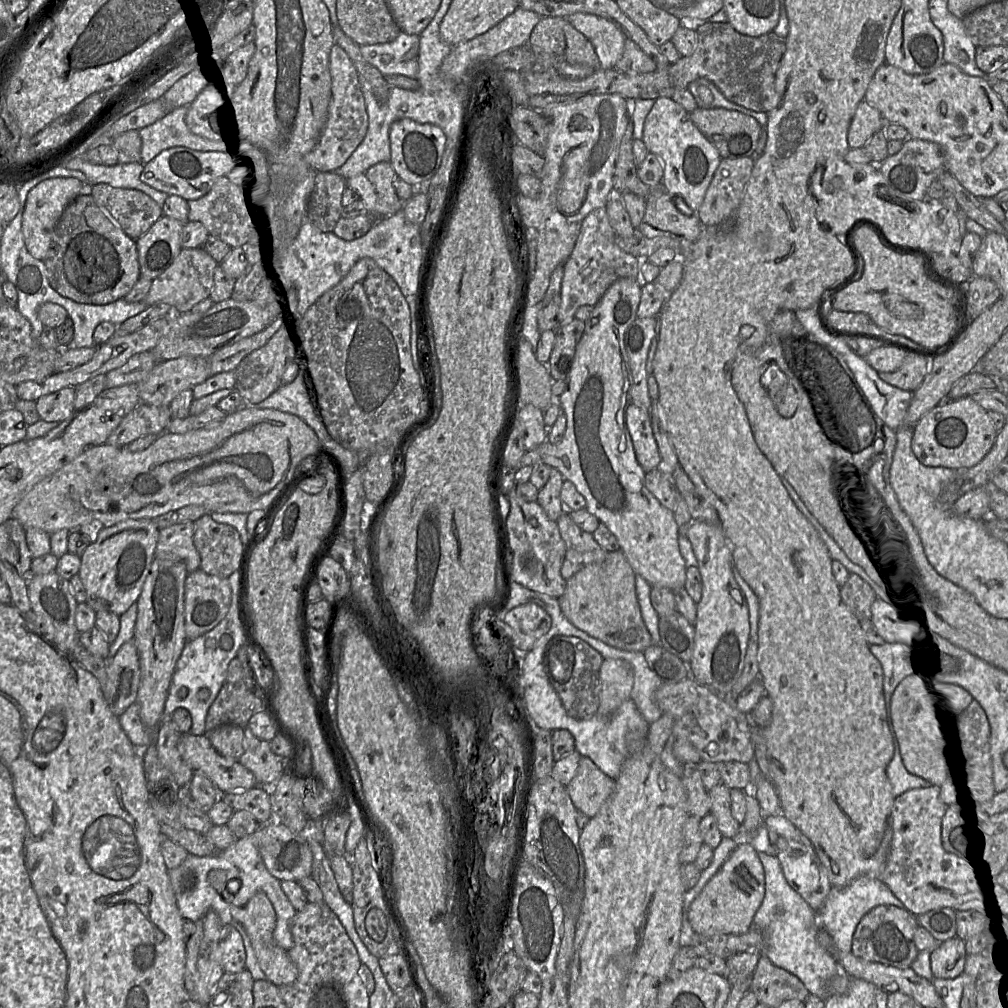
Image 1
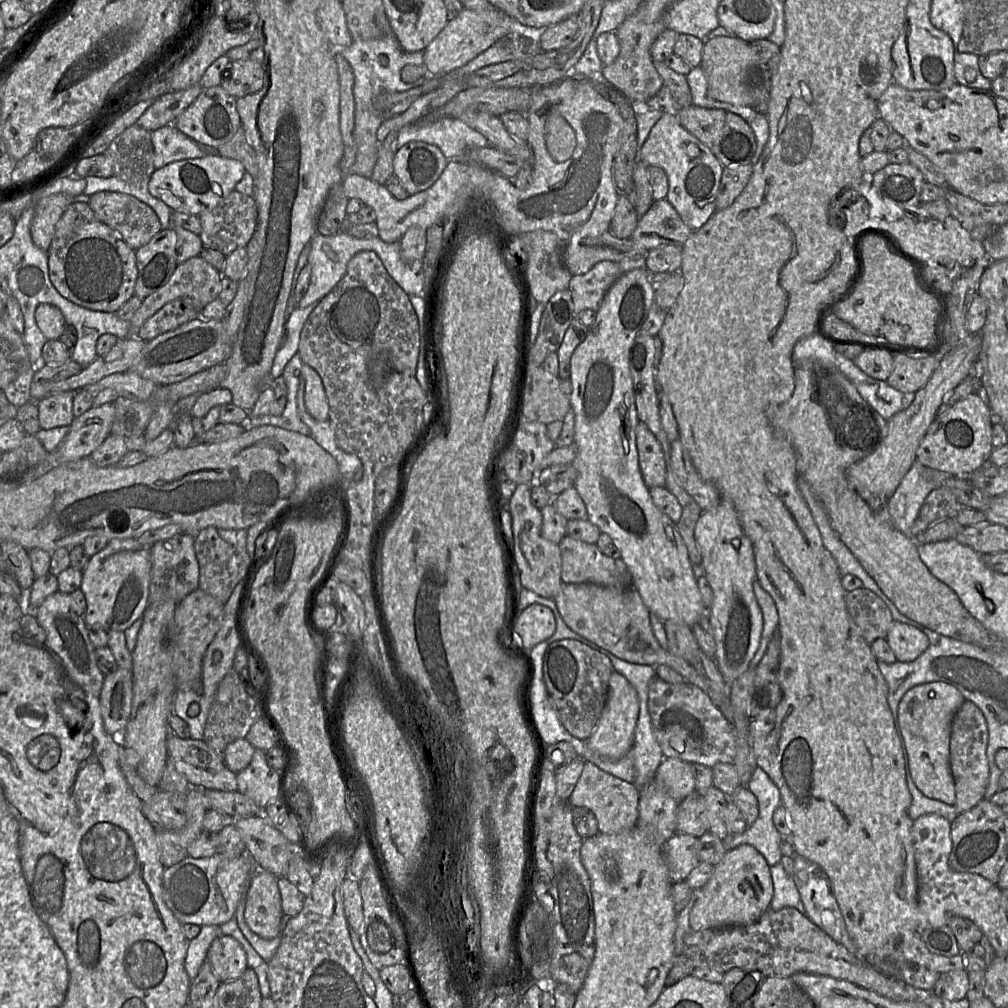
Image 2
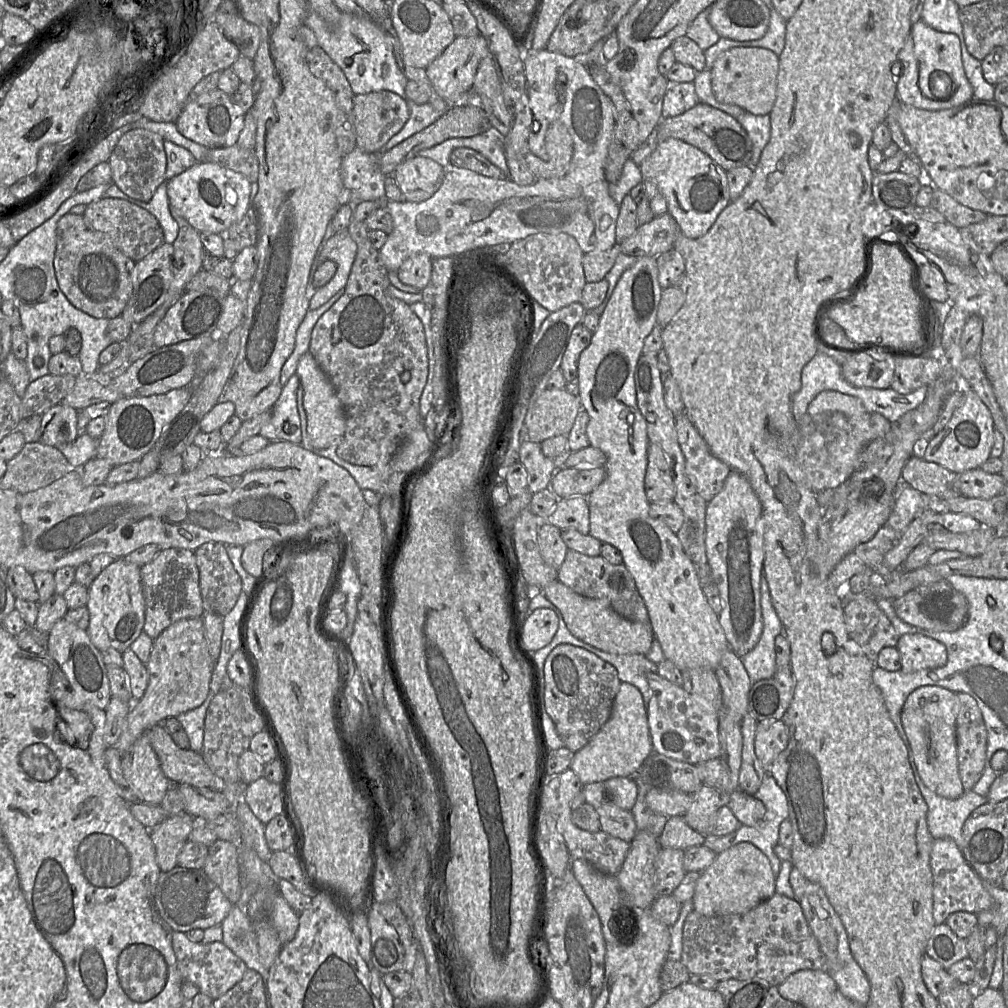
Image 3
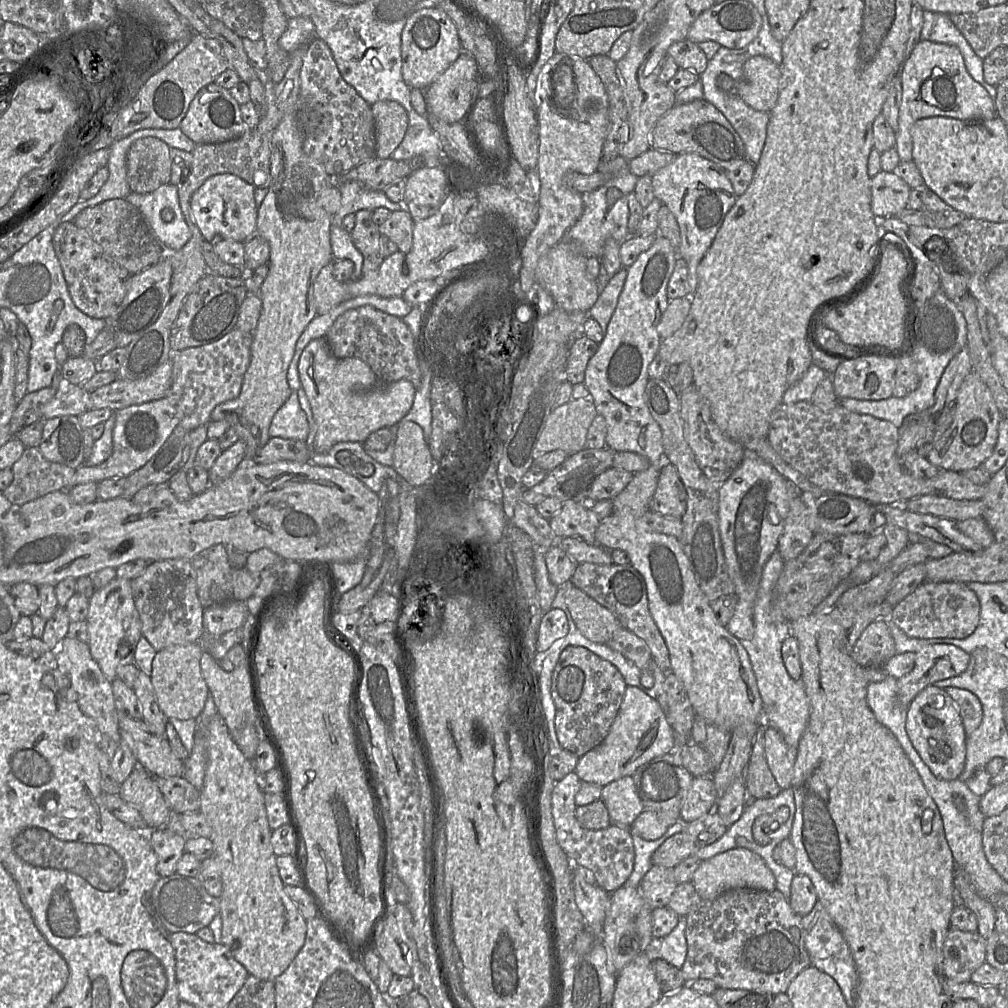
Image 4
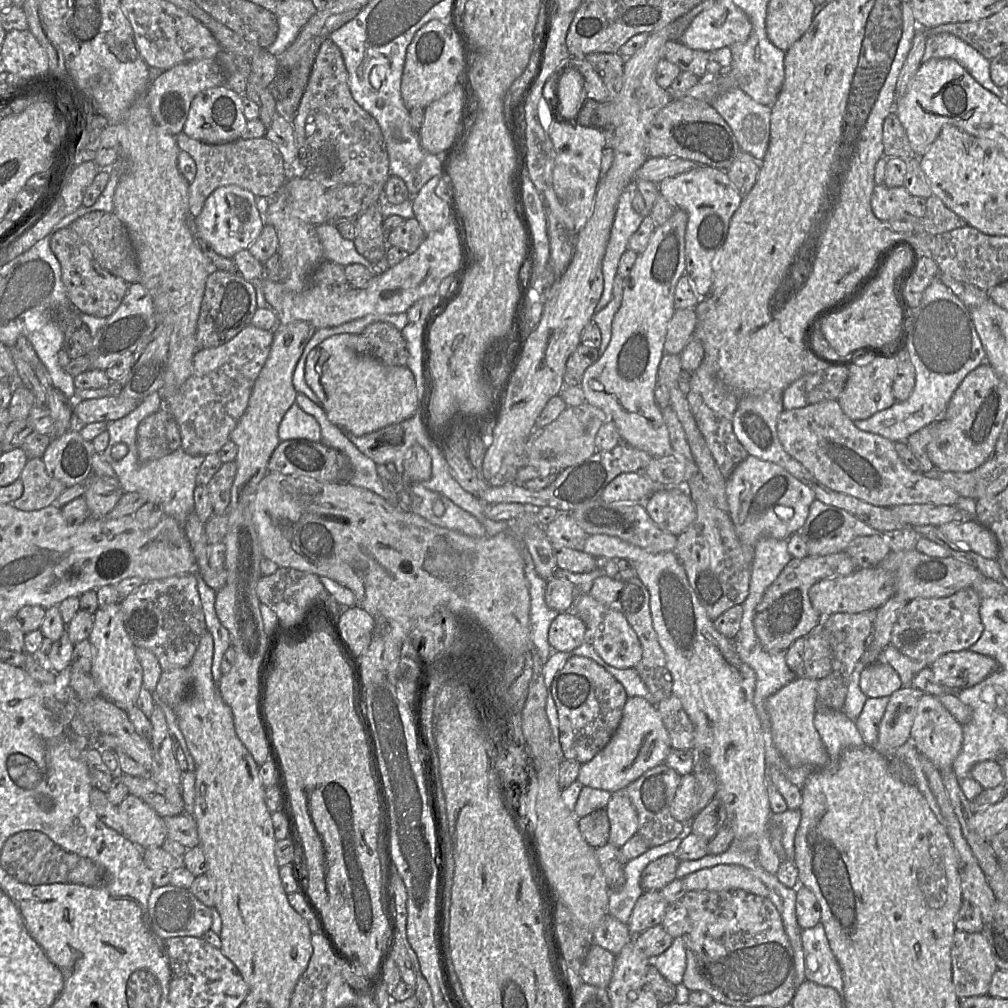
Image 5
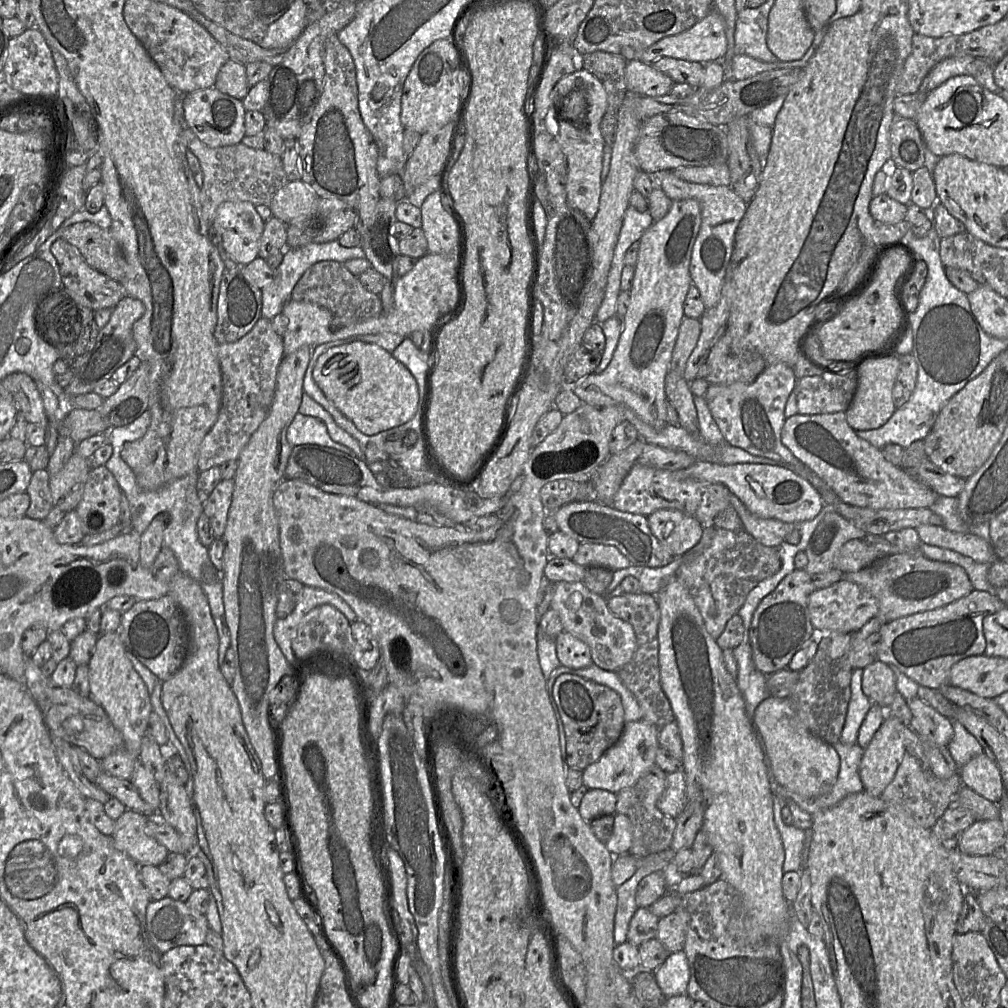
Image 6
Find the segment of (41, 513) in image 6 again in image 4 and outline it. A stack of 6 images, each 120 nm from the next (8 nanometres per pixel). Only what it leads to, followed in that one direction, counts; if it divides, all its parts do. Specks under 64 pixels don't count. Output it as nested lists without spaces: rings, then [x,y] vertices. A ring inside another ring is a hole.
[[[35,447],[25,448],[11,470],[13,480],[2,494],[18,505],[54,491],[69,490],[76,473],[76,469],[47,460]]]

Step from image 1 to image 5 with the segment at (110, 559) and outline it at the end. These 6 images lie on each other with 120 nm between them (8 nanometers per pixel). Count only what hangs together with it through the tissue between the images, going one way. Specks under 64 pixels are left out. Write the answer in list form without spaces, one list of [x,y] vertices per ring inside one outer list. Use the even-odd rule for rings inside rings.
[[[120,603],[98,607],[93,614],[93,628],[89,641],[93,650],[91,674],[100,695],[127,712],[137,703],[143,686],[143,669],[137,658],[136,647],[124,626]]]

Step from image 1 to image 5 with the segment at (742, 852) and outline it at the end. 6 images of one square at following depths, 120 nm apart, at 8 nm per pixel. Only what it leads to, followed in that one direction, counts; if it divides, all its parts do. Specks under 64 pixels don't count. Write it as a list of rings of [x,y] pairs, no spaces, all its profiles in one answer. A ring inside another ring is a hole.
[[[718,864],[696,871],[683,879],[686,892],[721,892],[742,889],[749,893],[768,897],[768,888],[748,869],[739,865]]]

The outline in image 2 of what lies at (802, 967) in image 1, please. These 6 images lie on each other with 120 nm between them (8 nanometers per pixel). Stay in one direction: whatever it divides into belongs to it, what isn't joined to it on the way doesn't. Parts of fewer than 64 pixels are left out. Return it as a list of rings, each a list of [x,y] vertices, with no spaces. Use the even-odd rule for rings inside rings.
[[[780,862],[774,866],[770,866],[770,874],[773,883],[773,897],[769,909],[778,911],[784,907],[792,907],[801,914],[806,915],[796,886],[791,877],[785,873]]]

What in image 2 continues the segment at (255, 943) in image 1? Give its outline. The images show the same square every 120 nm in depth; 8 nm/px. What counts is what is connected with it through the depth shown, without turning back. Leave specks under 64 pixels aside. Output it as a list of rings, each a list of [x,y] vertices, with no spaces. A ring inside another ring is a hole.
[[[257,869],[246,894],[244,919],[250,929],[264,939],[282,935],[283,916],[278,877]]]

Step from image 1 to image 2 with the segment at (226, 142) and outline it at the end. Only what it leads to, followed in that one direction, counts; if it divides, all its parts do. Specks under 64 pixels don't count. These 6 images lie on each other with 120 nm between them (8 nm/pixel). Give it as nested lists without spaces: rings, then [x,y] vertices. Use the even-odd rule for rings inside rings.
[[[174,124],[151,132],[156,169],[184,159],[202,158],[207,152],[197,142],[182,133]]]

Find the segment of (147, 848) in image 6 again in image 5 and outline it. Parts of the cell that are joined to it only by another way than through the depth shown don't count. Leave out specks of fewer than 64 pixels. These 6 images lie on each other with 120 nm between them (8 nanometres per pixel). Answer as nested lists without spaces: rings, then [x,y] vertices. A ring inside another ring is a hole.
[[[128,794],[119,808],[126,838],[143,848],[163,845],[167,838],[164,818],[151,806],[139,797]]]

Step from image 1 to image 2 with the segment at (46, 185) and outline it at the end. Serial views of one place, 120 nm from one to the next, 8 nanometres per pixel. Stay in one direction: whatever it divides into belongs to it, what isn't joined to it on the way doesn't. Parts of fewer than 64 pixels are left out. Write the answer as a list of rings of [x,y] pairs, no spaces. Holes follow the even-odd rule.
[[[53,194],[36,203],[30,232],[34,244],[42,251],[48,252],[56,224],[73,203],[73,197],[69,194]]]

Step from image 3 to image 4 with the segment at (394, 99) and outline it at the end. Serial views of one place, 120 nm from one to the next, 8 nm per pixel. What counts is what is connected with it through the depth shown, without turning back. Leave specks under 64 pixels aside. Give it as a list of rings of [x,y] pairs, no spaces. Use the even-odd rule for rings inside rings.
[[[391,100],[377,101],[370,108],[375,125],[376,157],[390,158],[405,136],[407,113],[398,102]]]

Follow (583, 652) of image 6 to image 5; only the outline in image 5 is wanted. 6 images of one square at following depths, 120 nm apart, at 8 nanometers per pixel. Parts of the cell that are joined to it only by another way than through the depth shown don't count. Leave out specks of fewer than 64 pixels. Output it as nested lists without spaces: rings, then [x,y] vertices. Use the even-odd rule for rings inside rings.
[[[573,612],[558,613],[550,625],[548,642],[555,651],[572,653],[583,643],[590,642],[590,632]]]

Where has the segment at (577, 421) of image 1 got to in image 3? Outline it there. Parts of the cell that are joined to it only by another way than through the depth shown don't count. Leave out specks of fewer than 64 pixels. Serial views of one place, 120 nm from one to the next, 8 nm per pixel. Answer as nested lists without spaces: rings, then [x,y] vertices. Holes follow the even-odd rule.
[[[642,256],[637,258],[637,262],[629,269],[627,269],[619,279],[607,303],[607,306],[605,307],[602,315],[600,316],[598,329],[596,330],[596,332],[593,333],[590,345],[581,352],[578,360],[577,379],[579,387],[579,397],[582,407],[589,415],[589,422],[587,425],[586,433],[590,442],[590,446],[601,450],[607,457],[607,461],[604,465],[604,469],[606,471],[605,479],[587,496],[590,516],[590,535],[597,538],[602,543],[611,544],[621,552],[623,557],[623,563],[634,578],[637,590],[641,595],[644,604],[647,608],[654,636],[658,639],[661,645],[664,658],[670,660],[680,671],[693,668],[710,668],[712,670],[715,670],[715,668],[719,665],[721,661],[723,653],[726,650],[730,649],[724,630],[719,622],[718,615],[710,607],[707,598],[702,591],[702,586],[699,582],[694,566],[689,557],[684,552],[677,534],[675,534],[664,522],[653,519],[649,515],[650,503],[645,493],[645,475],[648,463],[647,450],[650,441],[647,434],[646,421],[642,416],[637,405],[634,373],[638,360],[642,354],[644,340],[651,333],[654,326],[657,324],[658,306],[660,303],[661,292],[663,289],[660,287],[660,284],[658,282],[658,267],[656,262],[656,256]]]

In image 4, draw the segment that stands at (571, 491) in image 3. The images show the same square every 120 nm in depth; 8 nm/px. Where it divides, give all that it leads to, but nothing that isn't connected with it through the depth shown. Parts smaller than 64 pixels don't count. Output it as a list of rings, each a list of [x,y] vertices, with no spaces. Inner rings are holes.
[[[609,468],[599,474],[587,490],[587,498],[595,502],[612,500],[631,482],[633,473]]]

